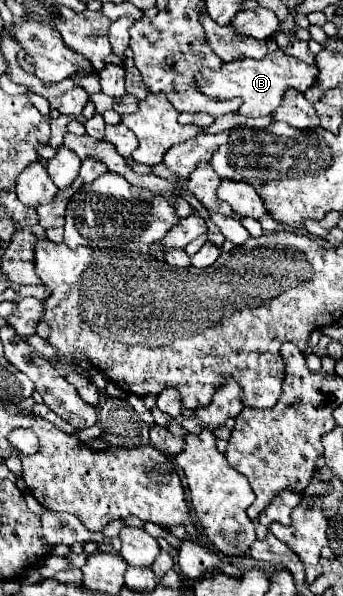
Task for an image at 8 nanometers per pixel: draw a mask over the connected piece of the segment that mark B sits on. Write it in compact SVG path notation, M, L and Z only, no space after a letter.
M275 50L261 60L241 58L241 60L223 64L219 70L205 68L197 76L197 82L201 92L211 98L217 98L217 100L229 100L235 96L243 98L243 106L239 108L239 112L245 116L273 116L273 112L281 106L283 94L287 92L287 88L305 92L315 82L317 76L319 76L317 66L305 64L293 56L287 56L281 50Z

